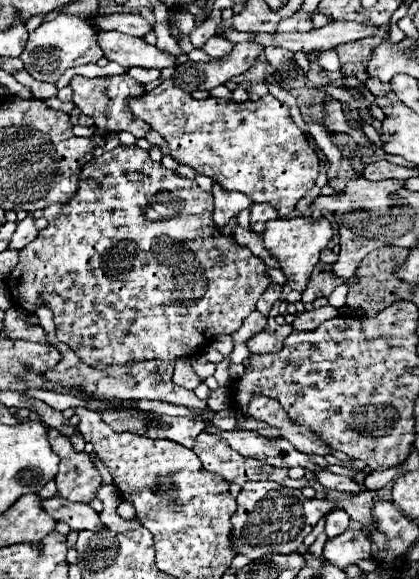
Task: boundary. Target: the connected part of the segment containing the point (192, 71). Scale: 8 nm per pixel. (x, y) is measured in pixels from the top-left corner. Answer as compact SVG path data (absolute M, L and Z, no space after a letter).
M255 42L235 44L233 52L217 62L185 62L179 64L173 72L175 86L185 92L195 90L211 90L219 84L225 84L229 78L243 74L263 52L263 46L257 46Z

